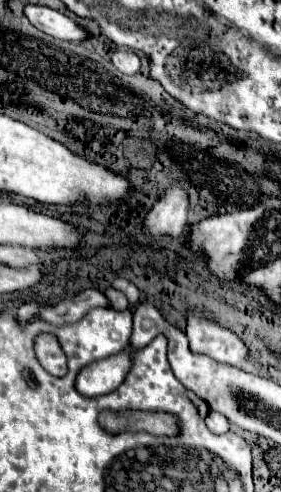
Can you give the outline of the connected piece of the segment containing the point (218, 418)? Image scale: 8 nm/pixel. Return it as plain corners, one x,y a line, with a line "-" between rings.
209,412
205,419
206,425
213,433
227,433
229,431
229,427
231,427
231,423
229,421
225,421
225,417
223,415
219,415
217,412

